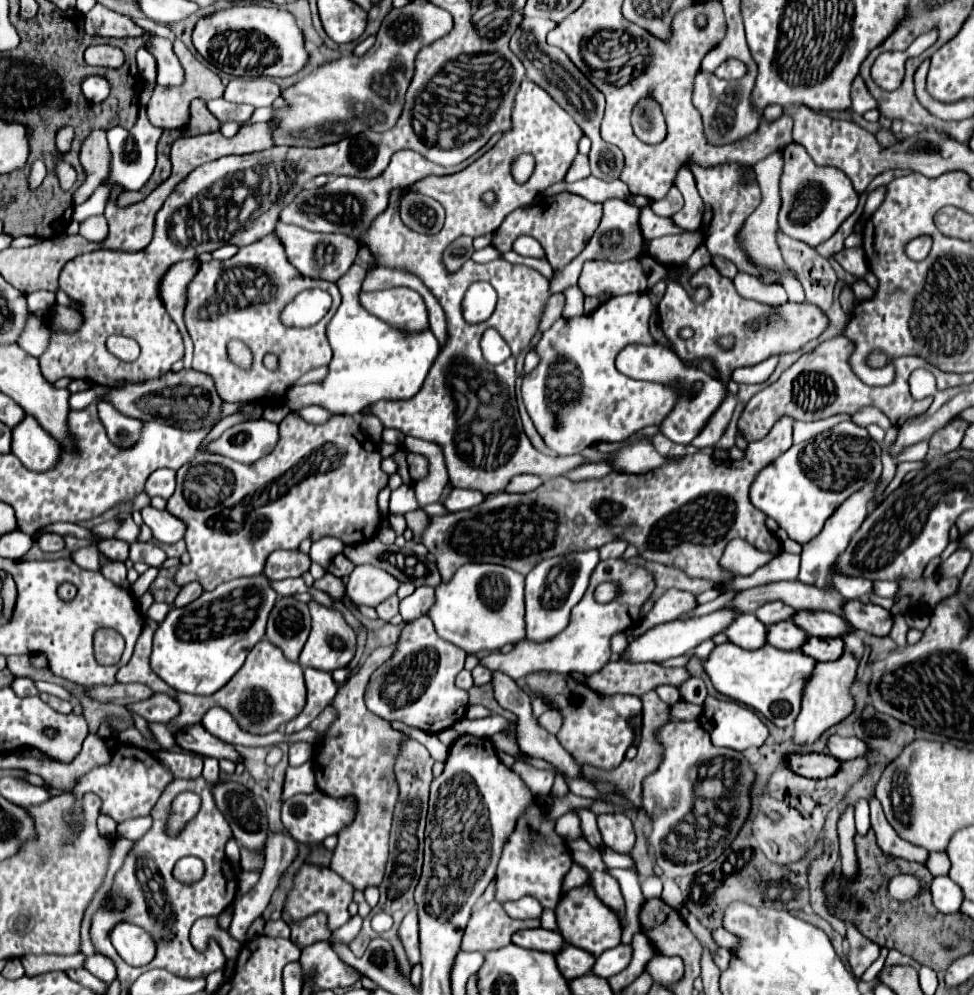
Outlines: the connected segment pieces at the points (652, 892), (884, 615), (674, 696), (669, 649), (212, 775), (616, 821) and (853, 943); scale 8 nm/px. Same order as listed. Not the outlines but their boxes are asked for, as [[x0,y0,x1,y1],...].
[[641,876,663,898],[841,600,893,636],[657,686,681,706],[621,608,737,662],[203,758,219,784],[597,814,635,854],[847,926,879,978]]

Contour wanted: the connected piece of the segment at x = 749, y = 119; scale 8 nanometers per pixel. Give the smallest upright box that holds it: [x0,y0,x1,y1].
[693,62,759,144]

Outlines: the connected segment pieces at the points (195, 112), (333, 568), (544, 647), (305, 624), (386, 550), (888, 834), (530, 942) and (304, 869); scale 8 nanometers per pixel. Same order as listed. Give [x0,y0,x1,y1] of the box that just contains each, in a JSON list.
[[189,100,219,134],[327,554,353,578],[481,558,655,680],[267,598,309,662],[343,536,441,586],[869,796,927,864],[511,928,563,954],[285,864,355,930]]

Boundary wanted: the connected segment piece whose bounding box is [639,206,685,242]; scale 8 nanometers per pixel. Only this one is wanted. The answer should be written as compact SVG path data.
M649 206L641 208L641 212L639 212L639 226L643 230L643 242L649 242L649 240L659 238L659 236L667 236L667 234L681 234L681 232L685 232L685 230L677 228L671 222L671 218L655 216Z

